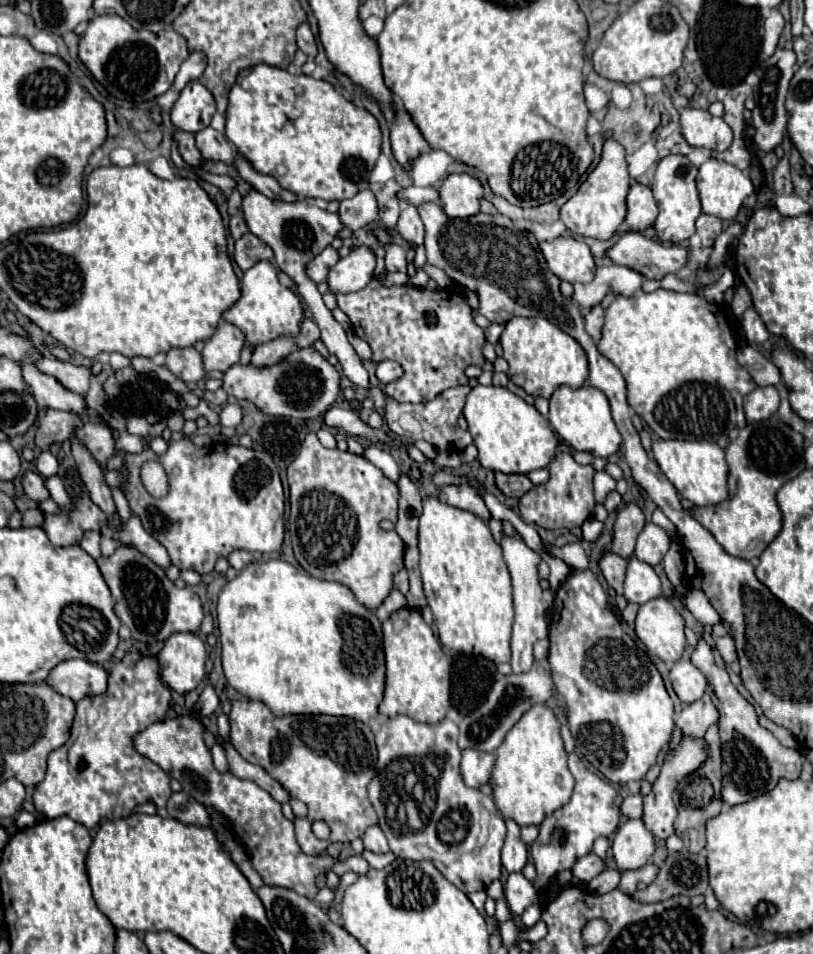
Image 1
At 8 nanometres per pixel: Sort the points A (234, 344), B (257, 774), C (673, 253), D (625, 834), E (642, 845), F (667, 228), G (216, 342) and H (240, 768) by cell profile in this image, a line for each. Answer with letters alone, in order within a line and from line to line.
A G
B H
C
D E
F

